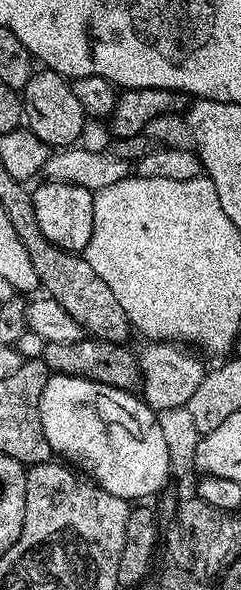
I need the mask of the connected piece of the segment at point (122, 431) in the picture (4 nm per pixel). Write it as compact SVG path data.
M49 374L48 384L46 389L42 389L40 398L42 429L53 452L85 476L91 477L99 487L106 489L106 493L114 493L114 497L129 501L148 501L151 495L158 494L167 485L168 474L172 471L168 439L164 436L163 425L156 419L159 419L157 412L139 394L77 375Z

